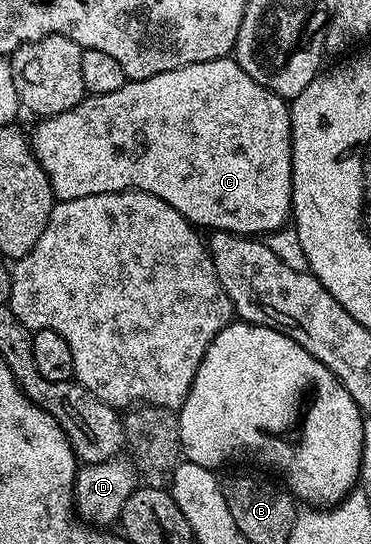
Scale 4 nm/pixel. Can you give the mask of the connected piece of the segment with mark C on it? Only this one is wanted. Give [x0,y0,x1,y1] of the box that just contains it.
[30,58,293,237]

